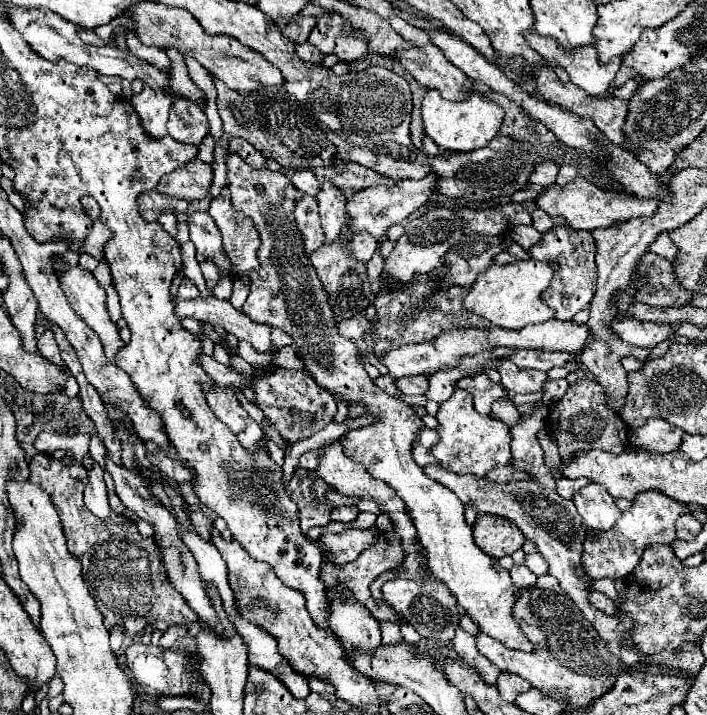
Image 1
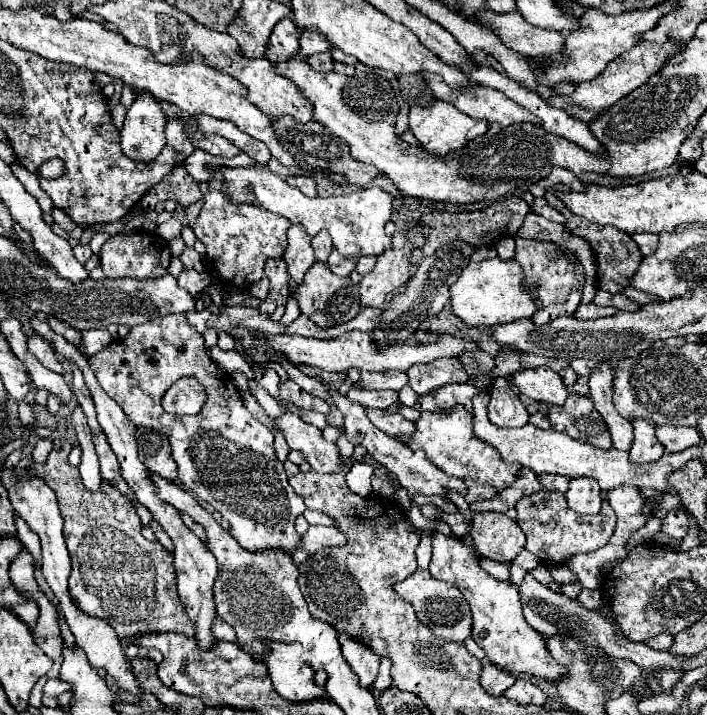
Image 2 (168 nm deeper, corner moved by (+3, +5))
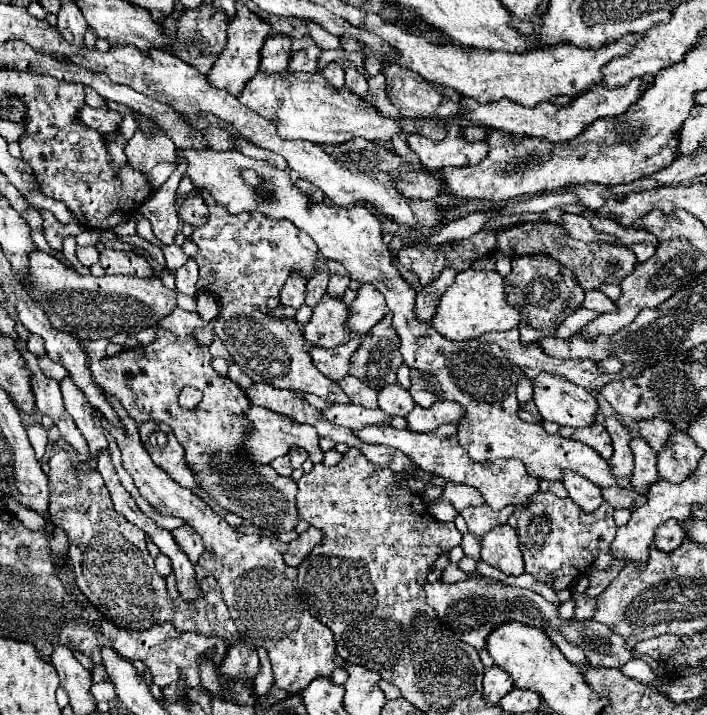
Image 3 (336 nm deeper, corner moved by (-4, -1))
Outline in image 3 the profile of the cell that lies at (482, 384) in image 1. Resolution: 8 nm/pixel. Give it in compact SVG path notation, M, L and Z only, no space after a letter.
M440 401L428 409L414 405L414 409L408 413L408 427L414 431L434 431L440 425L446 423L458 423L462 421L466 415L464 407L460 407L460 403L456 401Z

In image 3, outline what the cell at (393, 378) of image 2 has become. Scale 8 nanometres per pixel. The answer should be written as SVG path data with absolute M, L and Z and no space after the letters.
M346 375L342 381L338 381L338 385L350 397L352 403L364 405L368 409L376 409L376 399L378 399L378 393L380 393L378 389L368 387L364 381L360 381L360 379L352 377L352 375Z

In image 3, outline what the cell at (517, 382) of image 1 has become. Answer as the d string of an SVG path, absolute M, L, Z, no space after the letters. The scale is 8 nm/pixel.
M542 371L534 381L534 403L544 421L586 427L596 419L598 403L580 385Z

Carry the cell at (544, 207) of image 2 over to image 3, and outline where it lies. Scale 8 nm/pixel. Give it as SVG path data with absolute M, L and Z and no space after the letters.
M564 213L562 215L562 227L578 241L590 243L590 241L618 241L612 235L600 233L596 229L590 227L590 223L582 217L582 215L574 215L574 213Z

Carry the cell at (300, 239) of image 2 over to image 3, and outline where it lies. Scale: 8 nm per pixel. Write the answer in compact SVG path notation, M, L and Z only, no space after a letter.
M292 271L284 289L280 291L280 305L298 309L306 301L306 277L300 271Z

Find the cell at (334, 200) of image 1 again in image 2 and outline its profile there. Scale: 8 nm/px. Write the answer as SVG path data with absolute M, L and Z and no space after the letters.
M321 231L311 239L311 245L315 251L315 263L325 263L331 253L331 237L325 235L325 231Z

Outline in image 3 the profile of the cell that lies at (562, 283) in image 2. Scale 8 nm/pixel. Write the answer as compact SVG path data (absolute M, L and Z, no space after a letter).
M520 255L512 259L512 273L506 275L506 299L512 307L522 311L522 325L520 337L524 343L534 343L546 335L554 335L558 325L572 315L574 311L582 309L584 303L584 289L576 281L576 275L550 259L548 255Z

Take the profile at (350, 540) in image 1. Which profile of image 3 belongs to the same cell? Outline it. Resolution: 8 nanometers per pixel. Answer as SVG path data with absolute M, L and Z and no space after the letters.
M310 527L306 533L302 533L296 541L290 543L290 547L284 555L284 561L292 567L298 567L316 545L322 545L322 541L324 541L324 531L318 531L316 527Z

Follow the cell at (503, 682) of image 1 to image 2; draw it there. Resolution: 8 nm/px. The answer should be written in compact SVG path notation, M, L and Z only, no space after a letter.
M483 661L483 671L481 671L481 687L489 695L503 695L505 689L509 689L515 683L515 677L507 671L497 669L493 663Z

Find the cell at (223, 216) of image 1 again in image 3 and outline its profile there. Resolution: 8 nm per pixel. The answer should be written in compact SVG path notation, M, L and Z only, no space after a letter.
M200 189L200 197L208 203L208 221L194 229L190 239L200 247L194 261L200 267L198 293L214 293L220 299L220 313L216 317L216 335L224 341L232 359L254 381L278 389L308 391L328 403L348 405L344 391L324 377L304 349L302 329L294 319L272 319L266 315L268 295L278 295L288 279L288 273L300 269L312 275L318 247L292 221L272 221L260 213L230 215L212 199L208 189Z

